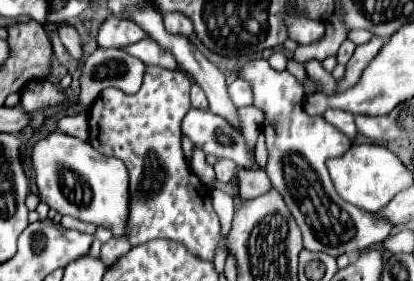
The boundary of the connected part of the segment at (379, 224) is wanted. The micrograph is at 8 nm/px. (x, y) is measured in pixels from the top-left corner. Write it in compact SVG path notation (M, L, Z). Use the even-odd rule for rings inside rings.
M255 59L241 67L239 77L251 83L255 107L265 113L263 135L269 151L265 173L273 187L279 189L297 221L303 233L303 245L309 251L323 251L339 257L343 253L363 251L381 243L391 233L393 225L387 221L375 221L371 213L343 201L325 167L329 157L341 157L351 147L349 137L323 117L309 117L303 111L305 91L289 71L275 71L265 59Z

